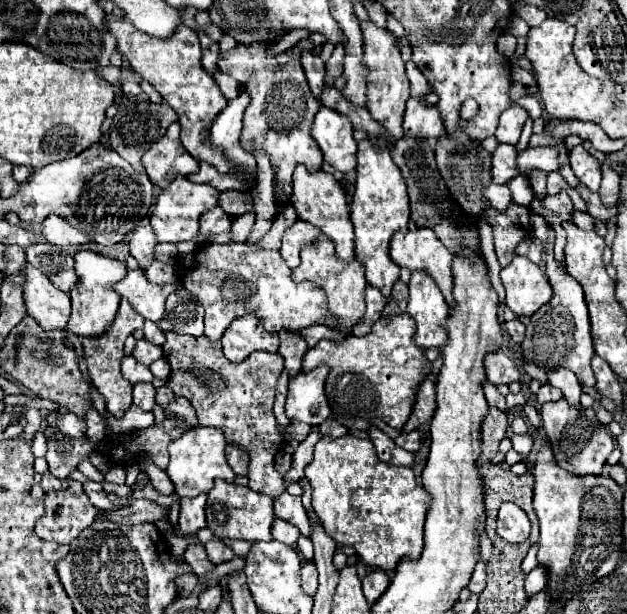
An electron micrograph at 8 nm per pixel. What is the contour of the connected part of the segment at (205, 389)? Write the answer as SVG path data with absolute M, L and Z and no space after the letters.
M164 332L164 358L172 372L168 386L176 396L192 402L202 426L216 426L224 432L228 444L242 448L250 456L248 486L278 498L284 492L284 478L274 468L274 456L282 450L282 436L276 430L272 414L276 384L282 374L282 356L270 352L252 352L244 362L230 362L222 354L220 342L210 342L206 336L188 336L178 332Z

